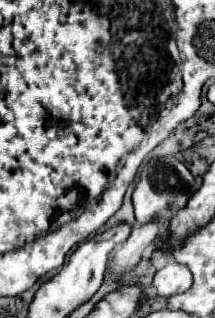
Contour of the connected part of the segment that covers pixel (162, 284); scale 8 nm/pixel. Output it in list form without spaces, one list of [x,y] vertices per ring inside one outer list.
[[[172,259],[162,269],[158,269],[158,273],[154,277],[156,295],[164,297],[164,299],[170,299],[176,293],[188,291],[190,285],[192,285],[190,271]]]

